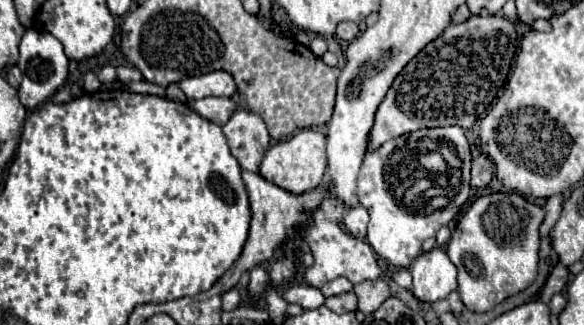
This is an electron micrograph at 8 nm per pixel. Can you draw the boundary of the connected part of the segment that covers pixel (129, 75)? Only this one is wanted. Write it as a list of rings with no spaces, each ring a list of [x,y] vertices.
[[[120,65],[116,69],[118,73],[118,79],[124,81],[124,83],[130,83],[130,81],[142,81],[142,73],[136,69],[136,67],[126,67],[126,65]]]

